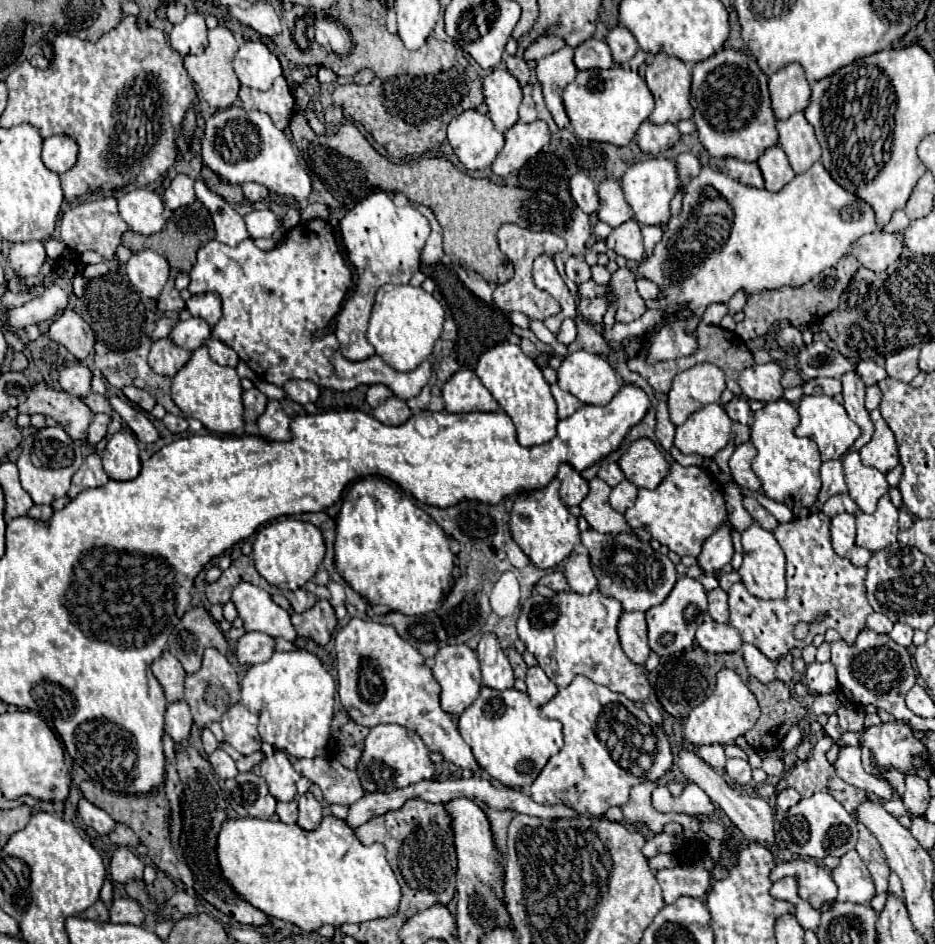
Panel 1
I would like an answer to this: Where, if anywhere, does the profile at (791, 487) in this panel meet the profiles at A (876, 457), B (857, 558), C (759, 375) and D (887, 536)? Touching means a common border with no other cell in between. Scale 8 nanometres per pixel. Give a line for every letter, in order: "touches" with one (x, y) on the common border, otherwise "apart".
A: apart
B: apart
C: touches (774, 400)
D: apart

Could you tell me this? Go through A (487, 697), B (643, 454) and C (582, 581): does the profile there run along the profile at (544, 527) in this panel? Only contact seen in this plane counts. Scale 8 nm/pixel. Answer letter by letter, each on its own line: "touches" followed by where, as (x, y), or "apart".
A: apart
B: apart
C: touches (566, 558)

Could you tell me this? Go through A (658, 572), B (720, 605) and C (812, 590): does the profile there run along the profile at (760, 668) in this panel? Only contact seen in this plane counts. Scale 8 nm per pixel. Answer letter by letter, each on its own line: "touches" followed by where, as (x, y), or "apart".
A: apart
B: apart
C: touches (760, 651)

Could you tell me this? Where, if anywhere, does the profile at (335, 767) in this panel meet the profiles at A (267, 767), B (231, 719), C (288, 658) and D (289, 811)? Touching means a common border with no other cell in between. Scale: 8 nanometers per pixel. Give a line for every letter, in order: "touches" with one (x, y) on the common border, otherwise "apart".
A: touches (295, 769)
B: apart
C: touches (311, 758)
D: apart

